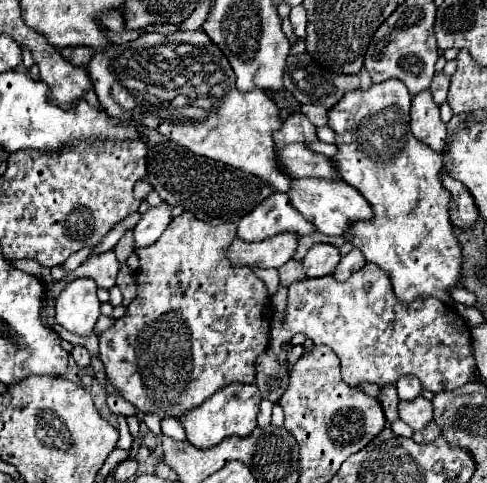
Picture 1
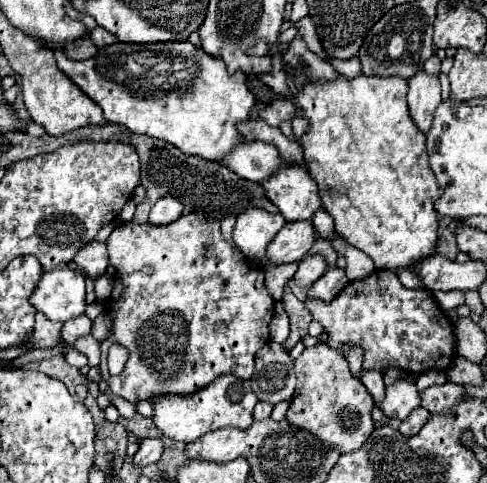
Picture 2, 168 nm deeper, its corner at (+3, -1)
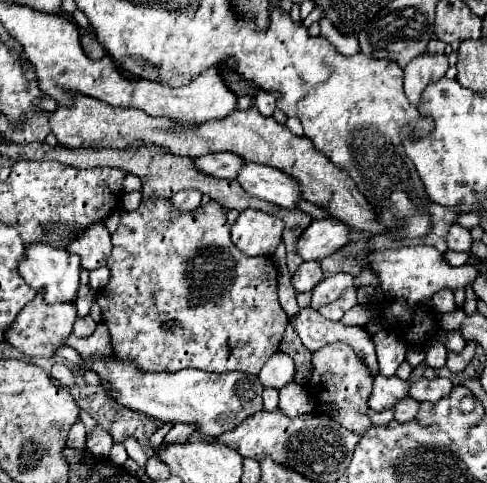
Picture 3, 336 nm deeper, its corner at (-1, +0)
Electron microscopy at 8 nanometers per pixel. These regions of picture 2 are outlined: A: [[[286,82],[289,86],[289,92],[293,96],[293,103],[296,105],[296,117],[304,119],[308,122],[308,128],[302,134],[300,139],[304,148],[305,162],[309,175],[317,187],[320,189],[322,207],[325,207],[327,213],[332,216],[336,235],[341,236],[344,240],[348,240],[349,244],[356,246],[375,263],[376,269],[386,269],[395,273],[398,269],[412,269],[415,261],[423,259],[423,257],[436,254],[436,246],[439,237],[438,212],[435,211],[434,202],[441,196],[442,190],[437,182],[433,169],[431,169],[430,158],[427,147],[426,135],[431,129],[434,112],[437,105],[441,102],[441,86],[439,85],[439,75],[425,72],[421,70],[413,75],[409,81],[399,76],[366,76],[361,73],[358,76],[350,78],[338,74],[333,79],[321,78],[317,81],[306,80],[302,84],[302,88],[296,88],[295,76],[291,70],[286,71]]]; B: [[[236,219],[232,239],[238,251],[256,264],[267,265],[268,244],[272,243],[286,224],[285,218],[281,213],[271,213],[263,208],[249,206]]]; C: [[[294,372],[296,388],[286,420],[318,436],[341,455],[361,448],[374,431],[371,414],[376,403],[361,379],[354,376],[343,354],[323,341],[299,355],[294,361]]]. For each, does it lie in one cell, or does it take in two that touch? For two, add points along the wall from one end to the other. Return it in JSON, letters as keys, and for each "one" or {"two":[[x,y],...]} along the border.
{"A":{"two":[[408,81],[406,91],[408,112],[414,124],[425,135]]},"B":"one","C":"one"}

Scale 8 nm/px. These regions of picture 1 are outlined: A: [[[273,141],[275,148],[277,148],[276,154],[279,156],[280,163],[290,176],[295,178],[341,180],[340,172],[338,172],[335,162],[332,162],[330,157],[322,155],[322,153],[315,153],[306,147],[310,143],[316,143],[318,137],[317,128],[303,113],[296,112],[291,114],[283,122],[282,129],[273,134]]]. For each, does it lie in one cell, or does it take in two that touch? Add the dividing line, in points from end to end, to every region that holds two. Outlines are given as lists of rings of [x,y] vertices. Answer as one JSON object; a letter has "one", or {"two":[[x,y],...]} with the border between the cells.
{"A":{"two":[[305,145],[295,142],[277,148]]}}

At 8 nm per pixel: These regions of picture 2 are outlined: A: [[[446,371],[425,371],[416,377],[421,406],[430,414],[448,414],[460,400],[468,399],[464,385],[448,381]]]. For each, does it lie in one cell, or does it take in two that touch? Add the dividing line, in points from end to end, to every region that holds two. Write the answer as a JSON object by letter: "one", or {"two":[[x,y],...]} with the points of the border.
{"A":{"two":[[448,381],[439,385],[433,384],[419,392]]}}

